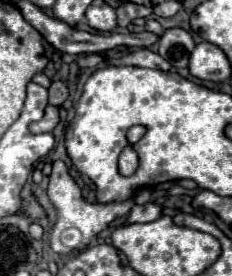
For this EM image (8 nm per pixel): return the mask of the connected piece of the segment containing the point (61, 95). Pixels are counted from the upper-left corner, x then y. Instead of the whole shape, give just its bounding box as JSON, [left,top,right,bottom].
[48,80,70,106]

